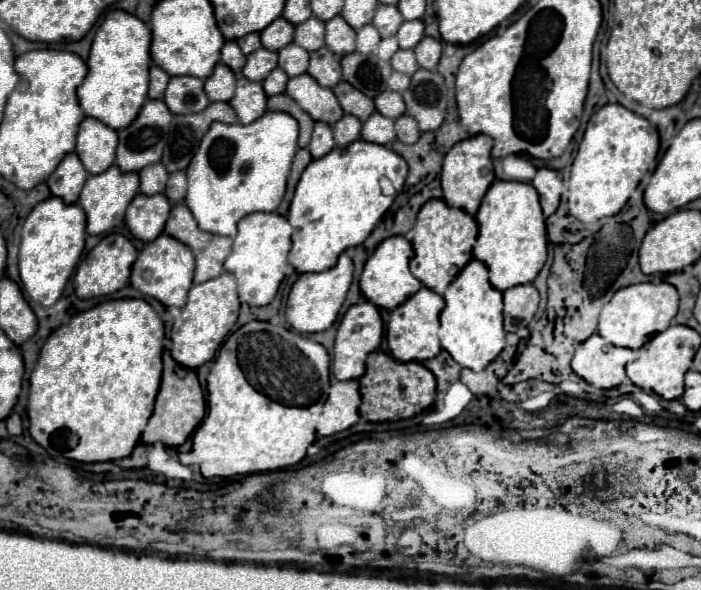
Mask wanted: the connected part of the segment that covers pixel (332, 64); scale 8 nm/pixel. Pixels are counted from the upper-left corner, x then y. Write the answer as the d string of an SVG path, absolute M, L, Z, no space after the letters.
M321 47L319 51L311 53L311 61L309 61L309 71L307 71L321 87L335 87L341 81L341 65L339 61L333 57L333 53L329 53L327 47Z

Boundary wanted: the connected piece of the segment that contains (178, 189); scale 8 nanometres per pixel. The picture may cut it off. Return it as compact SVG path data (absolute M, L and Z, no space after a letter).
M177 171L177 173L169 175L169 183L167 183L165 195L173 203L183 203L185 195L187 195L187 177L185 177L183 171Z

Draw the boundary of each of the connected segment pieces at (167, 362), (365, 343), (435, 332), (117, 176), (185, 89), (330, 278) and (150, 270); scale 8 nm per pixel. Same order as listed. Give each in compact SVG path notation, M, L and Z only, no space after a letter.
M169 351L163 353L163 379L161 379L161 389L155 401L155 411L143 431L141 441L145 445L153 443L163 443L165 447L179 447L187 441L187 437L195 431L195 427L203 421L205 415L205 397L199 385L199 379L193 369L181 367Z
M363 301L353 305L341 319L337 337L335 337L335 349L333 349L333 373L339 381L351 381L359 379L365 373L365 359L371 351L375 351L381 345L383 337L383 321L377 311L377 307L371 301Z
M421 287L409 301L393 309L387 325L387 343L393 359L397 361L427 361L439 355L441 351L441 333L439 333L439 313L445 307L441 295L433 293L427 287Z
M117 165L109 167L101 175L89 175L89 179L81 191L81 197L79 197L79 207L87 215L87 233L103 235L103 233L109 233L113 227L117 227L123 221L125 209L131 203L131 199L137 195L137 191L139 191L139 175L121 173L121 169L117 169Z
M171 77L167 91L165 91L165 105L171 113L187 115L199 113L209 105L205 97L203 79L197 77Z
M341 253L337 265L327 269L327 271L299 275L299 279L291 287L291 293L289 293L289 299L287 299L287 309L285 309L287 321L299 333L319 333L319 331L329 329L339 315L339 309L341 309L341 305L347 297L352 280L353 261L347 253Z
M163 233L161 237L157 237L157 241L147 243L143 247L141 255L137 257L137 261L133 263L131 287L141 291L143 295L157 299L159 303L163 303L167 307L169 305L183 307L187 291L193 285L193 271L195 271L193 253L189 253L189 249L185 249L185 245L181 245L181 241Z

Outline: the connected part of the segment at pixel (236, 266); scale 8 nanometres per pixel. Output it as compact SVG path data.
M251 213L239 221L239 231L233 239L233 249L225 259L225 271L237 277L237 293L241 303L265 307L277 295L279 283L285 277L287 253L291 249L293 227L279 213Z

